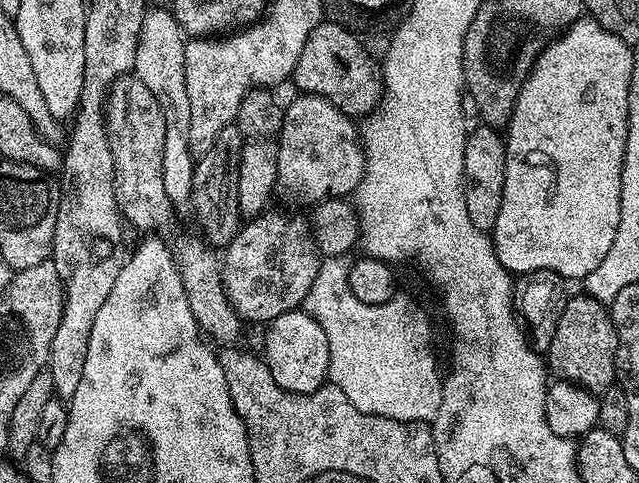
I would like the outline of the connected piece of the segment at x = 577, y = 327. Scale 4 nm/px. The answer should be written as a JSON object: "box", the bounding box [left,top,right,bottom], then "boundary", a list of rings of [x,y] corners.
{"box":[547,293,617,393],"boundary":[[[578,293],[577,296],[566,298],[563,317],[559,317],[555,337],[551,337],[551,345],[547,352],[547,367],[553,371],[558,380],[575,383],[578,387],[594,393],[602,393],[609,386],[614,386],[617,378],[617,334],[613,328],[613,316],[610,308],[604,303],[595,301],[590,295]]]}

